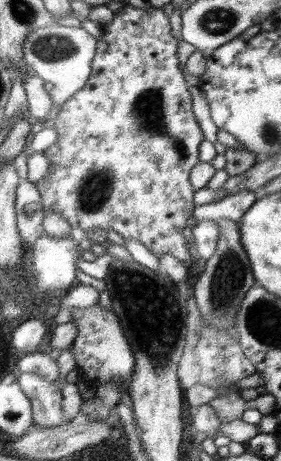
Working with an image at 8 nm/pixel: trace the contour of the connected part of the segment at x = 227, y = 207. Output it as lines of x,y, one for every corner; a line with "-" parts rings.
244,189
225,196
218,202
195,206
191,218
187,220
187,225
193,227
201,221
217,222
217,220
221,219
240,222
244,214
258,198
258,193

